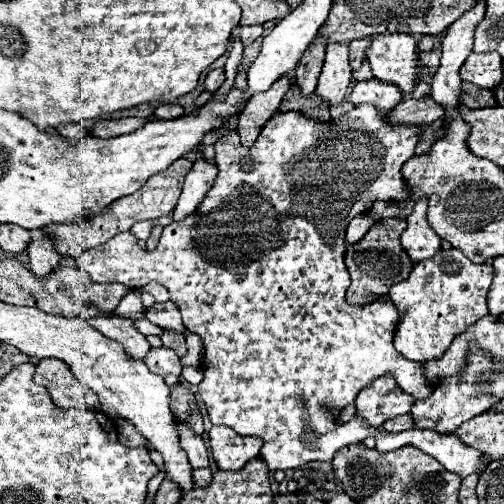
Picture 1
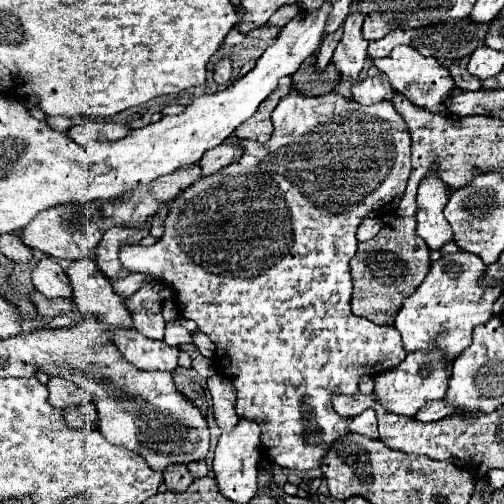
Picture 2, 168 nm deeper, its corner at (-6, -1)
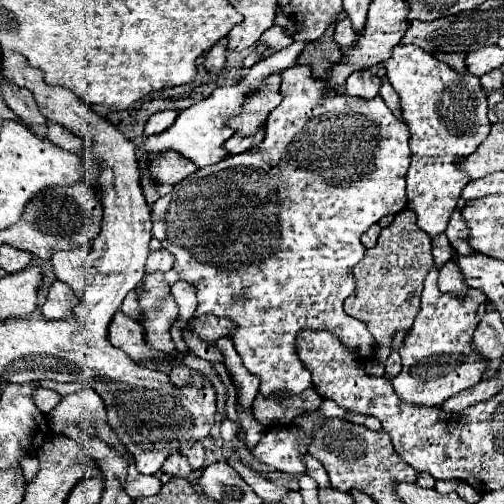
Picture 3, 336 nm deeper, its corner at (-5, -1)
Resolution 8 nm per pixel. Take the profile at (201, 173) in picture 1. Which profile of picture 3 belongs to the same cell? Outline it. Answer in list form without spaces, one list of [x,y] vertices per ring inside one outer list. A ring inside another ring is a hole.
[[[261,127],[255,135],[249,135],[249,137],[235,133],[235,135],[225,143],[225,149],[227,149],[229,153],[233,153],[233,155],[245,153],[247,149],[251,149],[251,147],[255,147],[255,145],[259,145],[259,143],[263,141],[263,135],[265,135],[263,129],[265,129],[265,127]]]

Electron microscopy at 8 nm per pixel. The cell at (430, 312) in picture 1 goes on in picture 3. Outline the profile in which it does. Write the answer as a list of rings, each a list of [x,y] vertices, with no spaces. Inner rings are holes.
[[[453,261],[445,263],[439,269],[439,289],[443,293],[457,293],[457,295],[463,295],[467,291],[467,285],[461,277],[461,271]]]

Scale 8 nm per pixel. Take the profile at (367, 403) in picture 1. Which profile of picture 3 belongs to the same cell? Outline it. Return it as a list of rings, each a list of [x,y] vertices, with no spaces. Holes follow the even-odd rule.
[[[431,269],[421,295],[421,311],[399,349],[403,371],[391,379],[397,395],[403,401],[425,407],[441,405],[445,399],[481,381],[485,365],[481,365],[481,357],[473,353],[471,339],[479,323],[477,309],[483,301],[487,301],[487,297],[479,289],[469,289],[465,297],[457,297],[455,293],[441,293],[437,289],[437,269]]]

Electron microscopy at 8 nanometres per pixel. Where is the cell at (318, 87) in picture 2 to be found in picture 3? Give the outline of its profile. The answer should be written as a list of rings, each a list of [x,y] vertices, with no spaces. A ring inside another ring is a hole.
[[[335,25],[329,27],[321,35],[321,39],[317,39],[313,43],[307,43],[309,47],[305,47],[305,51],[299,57],[301,63],[311,65],[313,77],[325,79],[325,75],[331,71],[331,67],[341,61],[341,47],[335,43],[333,33],[335,33]],[[305,53],[307,53],[307,57],[305,57]]]

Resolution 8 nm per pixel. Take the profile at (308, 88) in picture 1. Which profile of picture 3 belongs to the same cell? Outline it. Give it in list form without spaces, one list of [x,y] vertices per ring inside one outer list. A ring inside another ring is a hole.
[[[345,17],[343,21],[337,23],[337,29],[335,29],[335,41],[341,45],[341,49],[349,49],[349,47],[357,41],[357,33],[353,33],[353,27],[351,27],[349,17]]]

